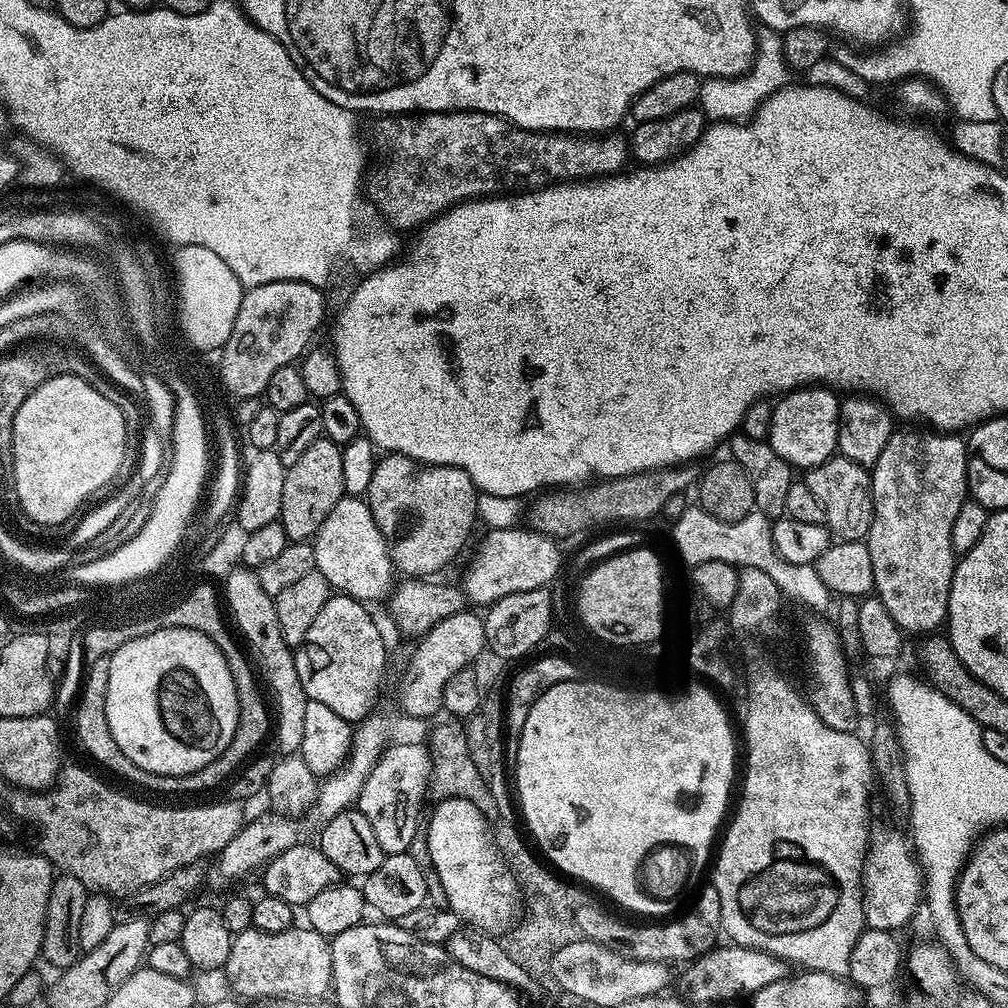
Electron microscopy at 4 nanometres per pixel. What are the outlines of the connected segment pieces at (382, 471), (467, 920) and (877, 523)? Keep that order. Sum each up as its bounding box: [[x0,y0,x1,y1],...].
[[366,454,478,578],[429,798,516,936],[866,431,969,634]]

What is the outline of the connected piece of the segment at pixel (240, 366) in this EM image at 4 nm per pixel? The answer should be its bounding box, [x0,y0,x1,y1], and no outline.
[219,280,324,398]

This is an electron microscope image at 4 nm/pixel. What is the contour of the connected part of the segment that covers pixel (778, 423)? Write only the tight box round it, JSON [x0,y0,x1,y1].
[769,386,841,469]

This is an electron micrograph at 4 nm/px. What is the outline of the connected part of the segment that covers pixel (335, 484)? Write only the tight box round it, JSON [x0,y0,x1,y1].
[278,438,346,541]

